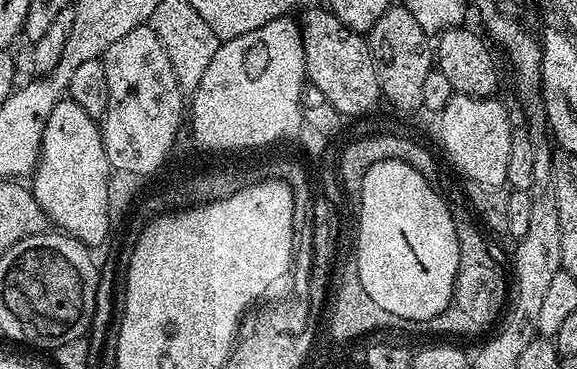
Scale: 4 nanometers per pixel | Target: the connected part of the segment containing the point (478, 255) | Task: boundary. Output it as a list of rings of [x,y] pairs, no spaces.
[[[463,220],[456,223],[458,236],[458,276],[450,304],[438,316],[426,324],[426,330],[432,334],[480,334],[483,330],[491,331],[497,325],[506,299],[510,294],[510,282],[504,279],[504,270],[498,259],[492,255],[488,242],[483,238],[479,225],[471,226]]]

